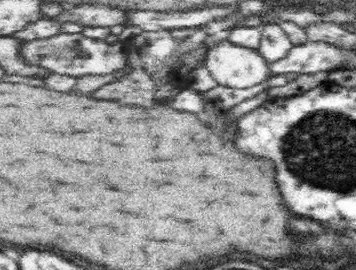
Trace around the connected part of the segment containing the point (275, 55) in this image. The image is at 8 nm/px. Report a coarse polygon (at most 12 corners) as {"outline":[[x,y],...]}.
{"outline":[[265,21],[256,49],[266,62],[284,58],[293,46],[278,23]]}

